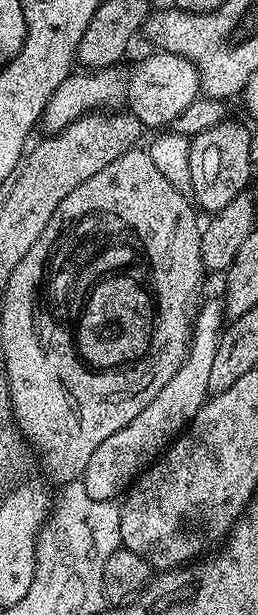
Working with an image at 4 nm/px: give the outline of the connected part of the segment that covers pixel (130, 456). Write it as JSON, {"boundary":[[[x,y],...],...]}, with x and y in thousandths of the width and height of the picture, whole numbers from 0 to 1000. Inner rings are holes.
{"boundary":[[[857,486],[779,489],[752,517],[744,558],[721,585],[651,615],[651,628],[496,686],[434,712],[403,712],[388,725],[372,725],[372,738],[341,745],[341,758],[326,769],[326,785],[376,813],[442,813],[516,787],[523,776],[570,759],[717,698],[721,691],[798,655],[806,642],[806,607],[822,602],[822,582],[837,582],[837,563],[860,548],[868,532],[868,494]]]}

